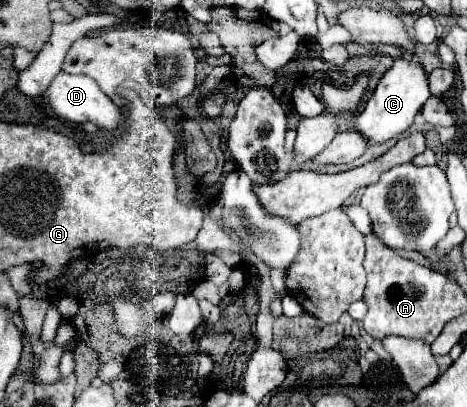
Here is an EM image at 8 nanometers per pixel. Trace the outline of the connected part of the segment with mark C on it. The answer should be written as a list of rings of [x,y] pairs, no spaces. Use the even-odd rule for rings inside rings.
[[[416,56],[394,58],[392,68],[384,72],[384,76],[380,78],[380,82],[378,82],[372,98],[368,100],[366,108],[358,114],[356,130],[360,134],[364,134],[370,144],[390,140],[392,136],[398,136],[412,126],[416,112],[424,106],[424,102],[428,98],[430,98],[428,78],[426,78],[422,64],[416,60]]]

